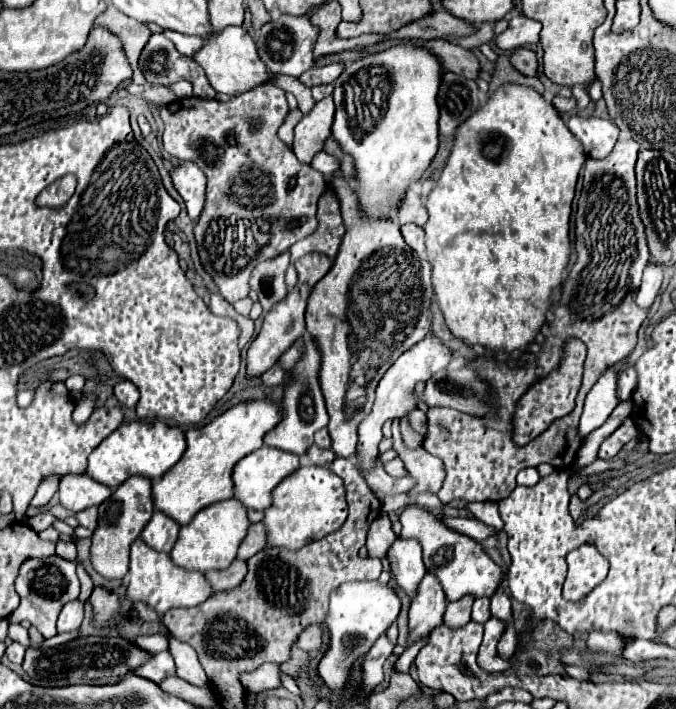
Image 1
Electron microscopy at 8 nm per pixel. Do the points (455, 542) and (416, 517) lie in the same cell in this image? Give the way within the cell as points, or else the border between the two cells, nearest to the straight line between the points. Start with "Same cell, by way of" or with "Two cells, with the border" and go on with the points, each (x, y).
Same cell, by way of (436, 528)

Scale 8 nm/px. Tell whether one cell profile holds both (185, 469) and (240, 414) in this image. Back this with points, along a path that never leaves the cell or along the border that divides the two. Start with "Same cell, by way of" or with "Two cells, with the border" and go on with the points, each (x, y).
Same cell, by way of (212, 461)

